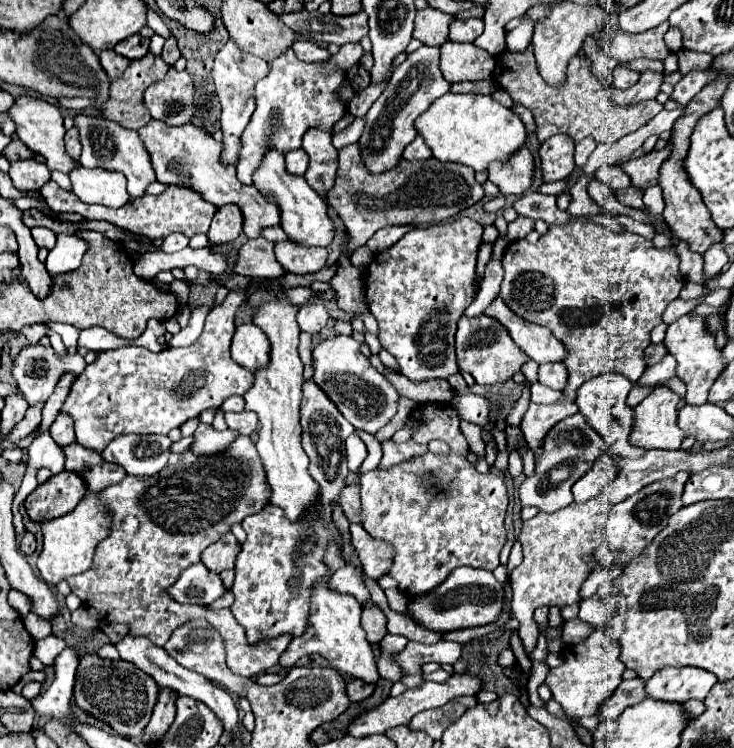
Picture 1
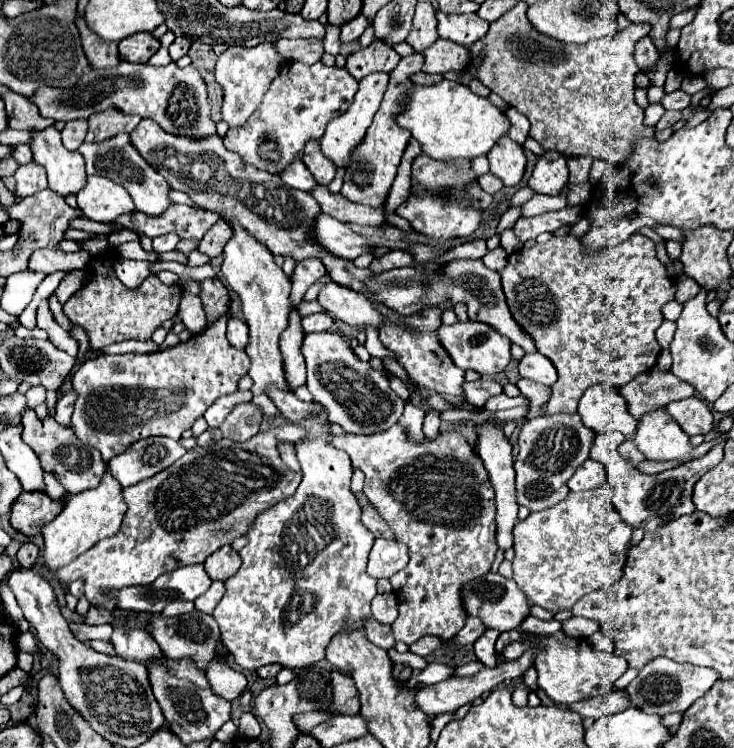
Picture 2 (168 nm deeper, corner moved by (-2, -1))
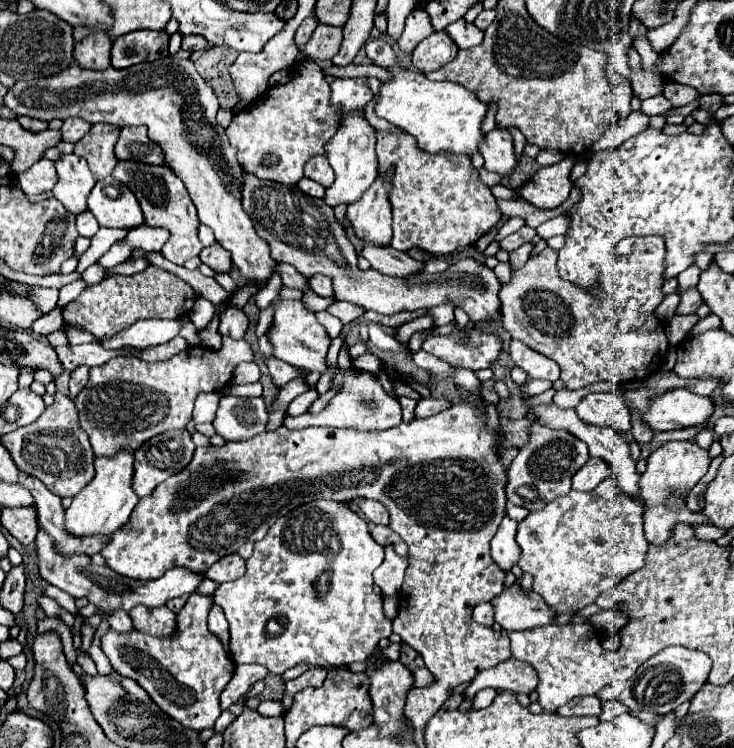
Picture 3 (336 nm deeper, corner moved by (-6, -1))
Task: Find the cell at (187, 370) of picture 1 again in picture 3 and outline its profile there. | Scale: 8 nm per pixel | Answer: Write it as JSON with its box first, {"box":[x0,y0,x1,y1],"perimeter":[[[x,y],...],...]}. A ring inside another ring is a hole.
{"box":[73,336,253,456],"perimeter":[[[223,336],[223,348],[219,352],[209,348],[187,348],[165,362],[143,362],[139,358],[113,358],[103,366],[89,370],[87,386],[73,400],[79,410],[81,428],[89,434],[95,456],[113,456],[121,450],[137,450],[145,440],[171,430],[185,428],[191,420],[193,402],[199,392],[219,392],[233,378],[233,370],[239,362],[251,362],[253,350],[245,340],[231,340]]]}

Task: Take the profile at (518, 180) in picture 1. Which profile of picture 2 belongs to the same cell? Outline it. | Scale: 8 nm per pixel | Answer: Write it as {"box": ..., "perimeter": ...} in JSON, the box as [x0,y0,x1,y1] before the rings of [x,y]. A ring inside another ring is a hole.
{"box":[487,136,527,186],"perimeter":[[[503,136],[495,148],[487,154],[491,174],[501,178],[503,186],[517,186],[523,178],[527,158],[523,154],[523,146],[513,142],[509,136]]]}

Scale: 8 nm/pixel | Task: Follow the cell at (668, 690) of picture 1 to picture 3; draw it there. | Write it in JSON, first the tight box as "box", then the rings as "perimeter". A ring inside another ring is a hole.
{"box":[619,646,711,714],"perimeter":[[[669,646],[659,654],[651,656],[645,664],[641,664],[635,676],[631,676],[631,680],[625,682],[625,688],[619,700],[629,710],[647,710],[653,714],[667,714],[675,710],[679,704],[683,704],[685,700],[691,700],[707,682],[709,672],[711,672],[711,660],[707,654],[699,650],[689,650],[683,646]]]}

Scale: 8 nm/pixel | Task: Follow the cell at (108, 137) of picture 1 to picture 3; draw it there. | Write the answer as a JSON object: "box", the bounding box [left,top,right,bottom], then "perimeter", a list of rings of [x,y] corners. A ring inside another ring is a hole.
{"box":[113,162,203,264],"perimeter":[[[117,162],[115,170],[113,170],[113,178],[123,182],[139,200],[145,222],[149,226],[163,226],[171,232],[167,244],[163,246],[161,254],[175,262],[175,264],[185,264],[189,258],[199,256],[199,252],[203,250],[201,240],[197,238],[197,230],[199,230],[199,220],[197,220],[197,210],[191,202],[191,198],[187,196],[187,190],[183,186],[183,182],[165,166],[149,166],[149,164],[135,164],[135,162]]]}

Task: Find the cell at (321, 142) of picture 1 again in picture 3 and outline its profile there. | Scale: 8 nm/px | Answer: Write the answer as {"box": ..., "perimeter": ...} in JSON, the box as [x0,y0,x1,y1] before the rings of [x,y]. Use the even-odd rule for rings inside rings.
{"box":[305,156,333,188],"perimeter":[[[313,156],[305,166],[305,176],[323,184],[323,188],[329,188],[333,184],[333,170],[325,156]]]}

